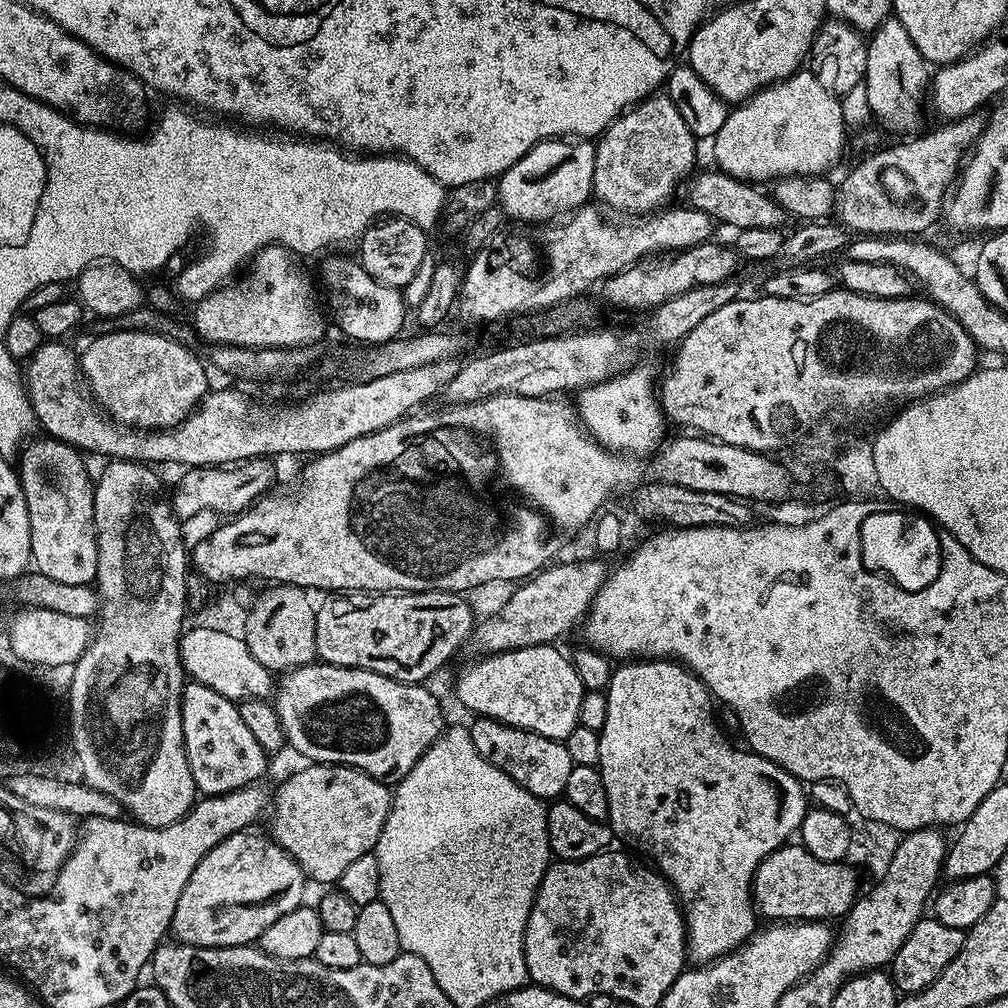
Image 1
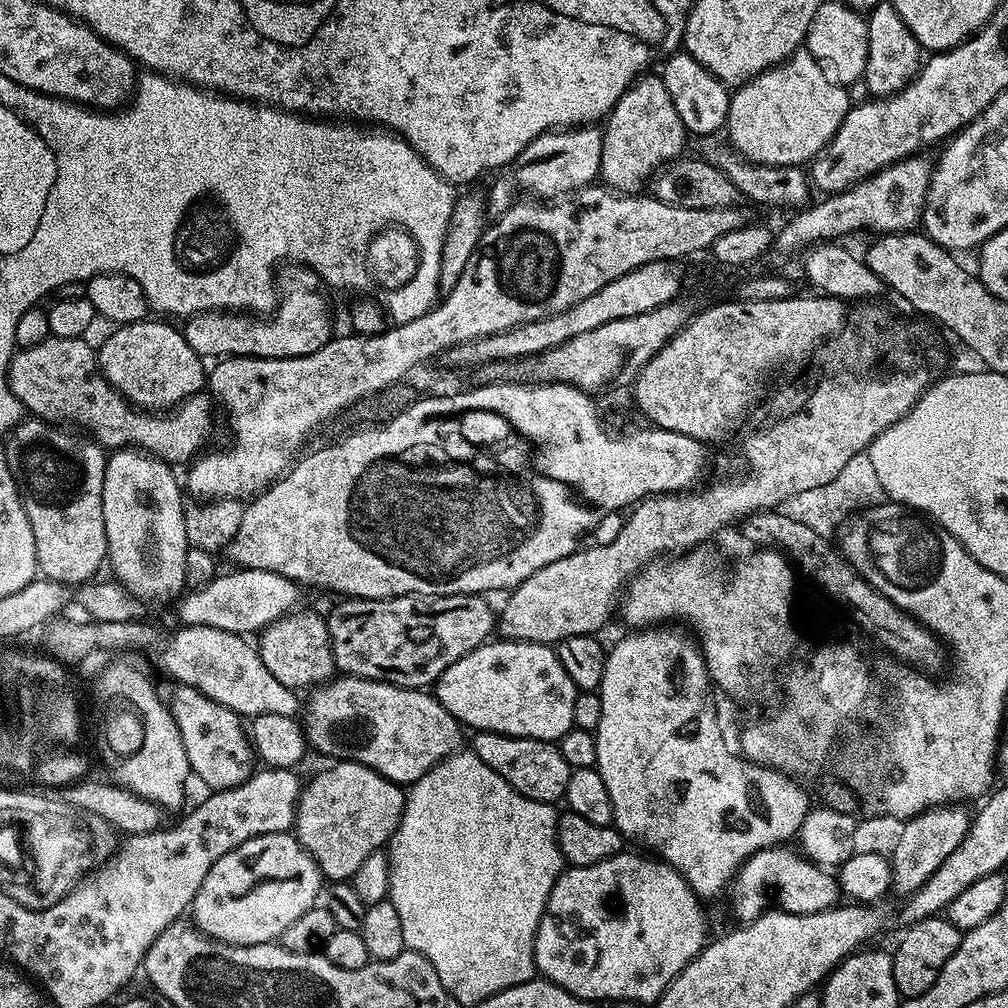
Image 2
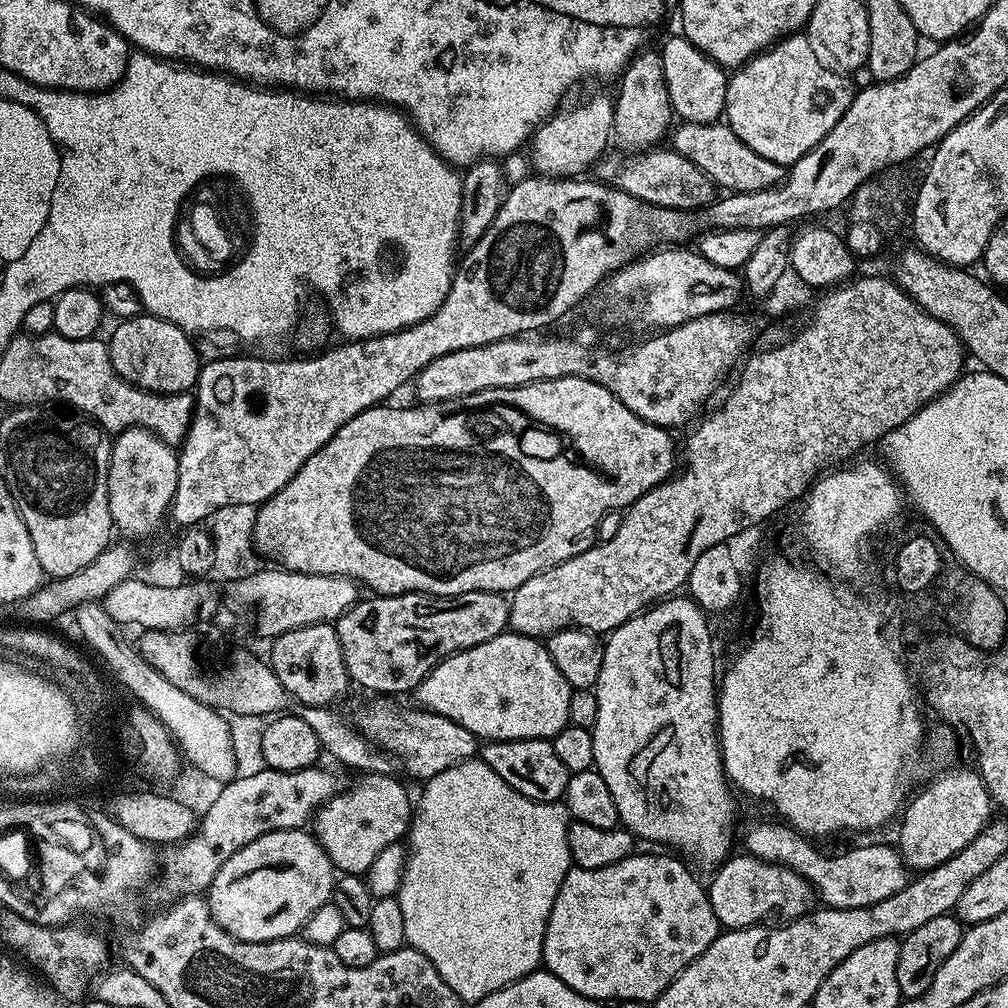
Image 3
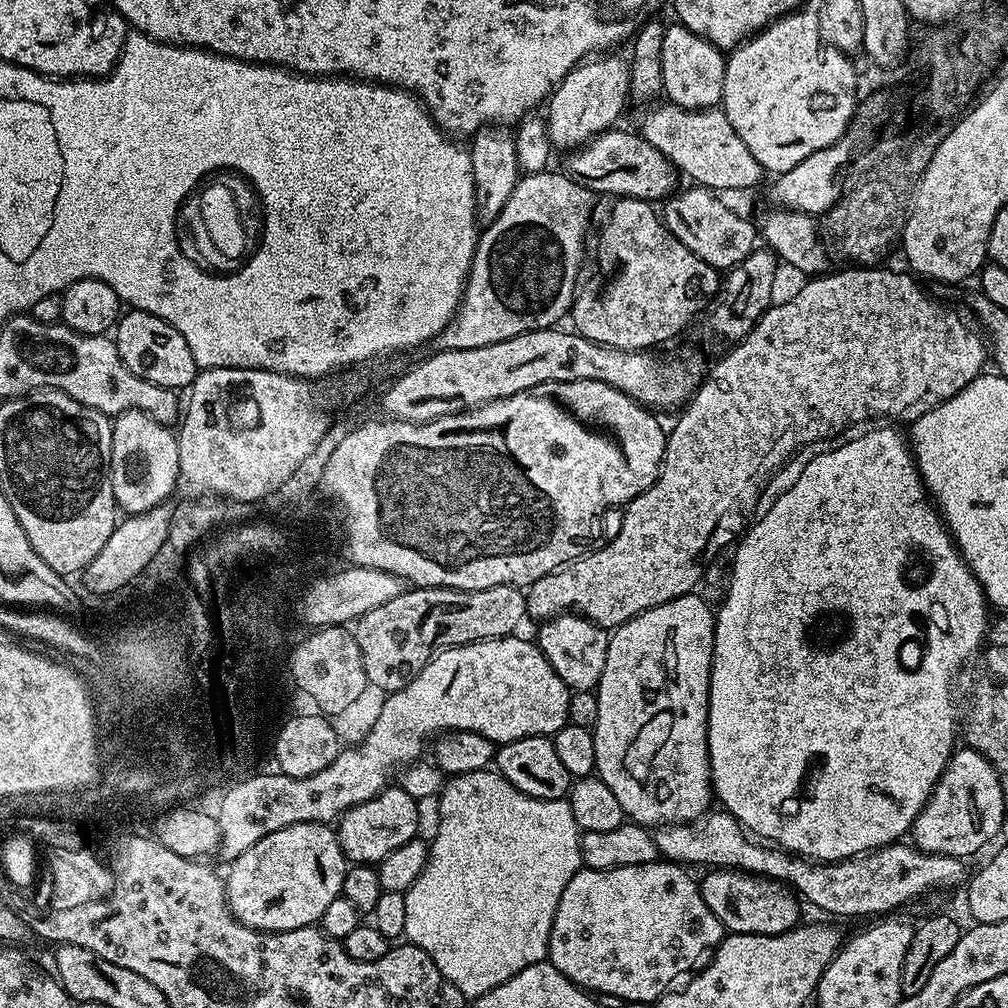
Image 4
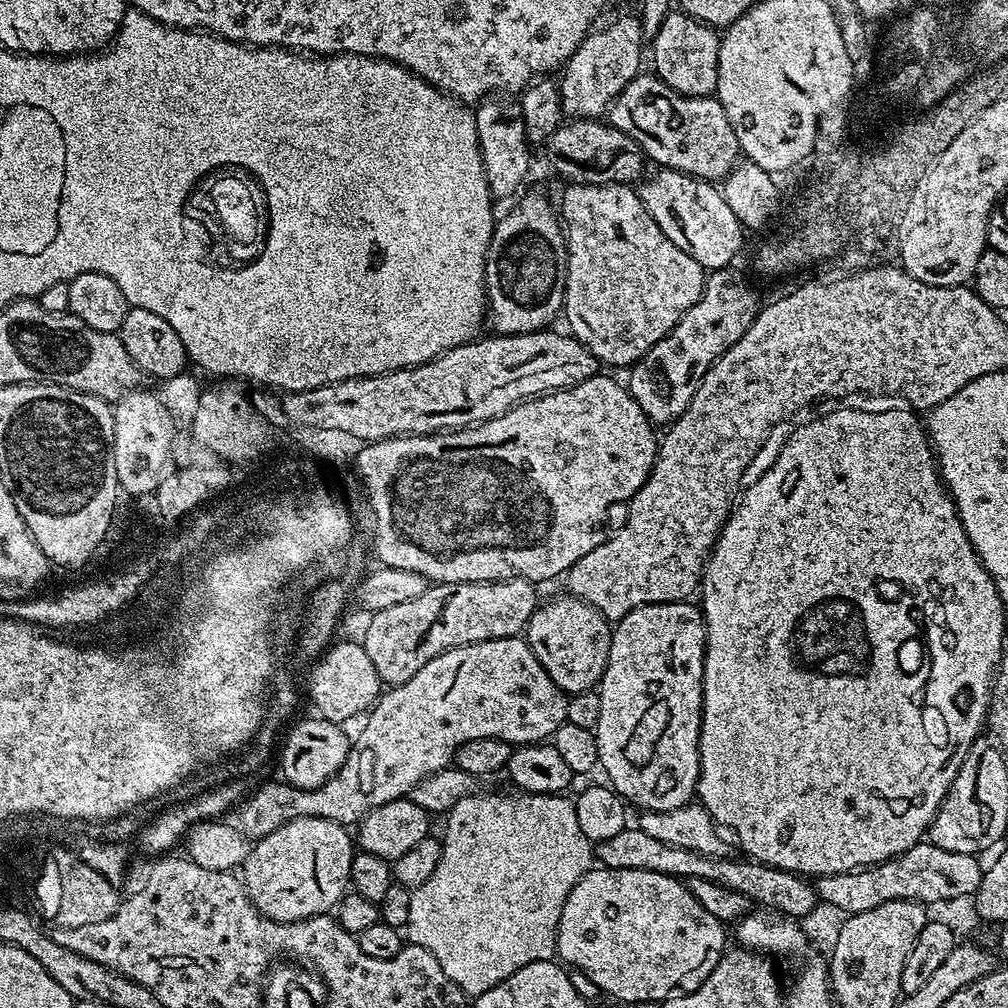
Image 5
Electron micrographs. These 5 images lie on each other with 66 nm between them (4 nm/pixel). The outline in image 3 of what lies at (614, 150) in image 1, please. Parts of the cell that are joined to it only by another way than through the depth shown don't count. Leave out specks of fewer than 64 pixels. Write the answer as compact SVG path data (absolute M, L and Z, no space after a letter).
M641 50L629 60L619 77L620 93L615 93L612 134L625 153L635 154L657 147L669 135L674 124L670 94L666 90L666 74L662 70L659 51Z

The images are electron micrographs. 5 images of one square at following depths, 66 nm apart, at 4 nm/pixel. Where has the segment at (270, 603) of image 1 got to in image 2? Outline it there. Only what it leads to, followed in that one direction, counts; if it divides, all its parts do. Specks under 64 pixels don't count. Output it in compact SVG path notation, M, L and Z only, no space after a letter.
M300 611L289 612L259 633L258 649L266 669L270 670L282 685L293 690L311 690L333 679L337 666L332 657L327 619L316 612Z

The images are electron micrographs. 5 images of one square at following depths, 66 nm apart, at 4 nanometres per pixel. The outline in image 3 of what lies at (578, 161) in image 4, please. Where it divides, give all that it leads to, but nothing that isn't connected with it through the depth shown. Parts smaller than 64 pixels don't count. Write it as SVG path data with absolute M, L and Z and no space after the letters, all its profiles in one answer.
M657 146L635 154L612 155L605 155L596 161L595 179L602 184L611 184L613 188L638 198L644 204L692 212L711 204L717 195L718 189L710 177L698 170L690 158L682 158L682 154L673 152L671 147Z

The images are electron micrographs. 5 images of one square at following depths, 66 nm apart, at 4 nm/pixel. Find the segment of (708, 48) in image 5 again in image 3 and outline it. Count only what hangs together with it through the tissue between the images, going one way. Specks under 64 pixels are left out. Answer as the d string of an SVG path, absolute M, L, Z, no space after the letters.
M675 34L659 49L662 58L662 70L666 74L666 90L670 94L673 113L685 124L715 124L726 112L726 90L729 73L714 63L698 46L694 46L682 34Z

